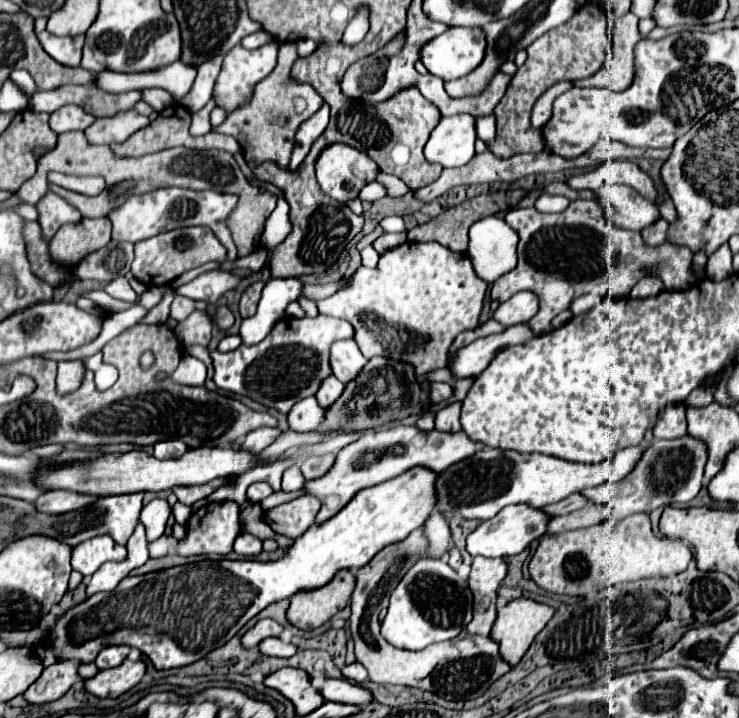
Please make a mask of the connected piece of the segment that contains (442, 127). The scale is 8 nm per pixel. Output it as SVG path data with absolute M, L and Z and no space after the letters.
M455 114L441 118L425 146L425 158L443 168L465 166L475 156L475 118L469 114Z

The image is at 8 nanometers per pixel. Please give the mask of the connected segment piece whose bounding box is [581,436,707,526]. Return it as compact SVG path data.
M691 436L679 440L655 440L639 458L635 468L619 482L607 482L597 488L585 488L581 494L595 506L607 506L609 514L605 522L619 524L633 514L651 514L659 506L687 504L703 486L703 468L707 462L707 450L703 442Z

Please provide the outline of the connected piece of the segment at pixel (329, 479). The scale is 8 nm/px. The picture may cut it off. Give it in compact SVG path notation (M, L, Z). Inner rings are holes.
M399 426L399 428L391 428L391 430L383 430L383 432L373 432L367 434L363 438L359 438L357 442L345 446L337 460L335 466L329 470L329 474L317 478L317 480L309 480L305 490L307 494L315 494L321 502L323 502L323 510L319 512L319 522L329 520L331 516L335 516L341 508L347 506L347 502L363 488L371 488L379 482L387 482L391 478L397 478L399 474L423 466L435 474L443 472L447 466L469 458L473 452L477 452L477 446L467 438L467 434L443 434L443 432L421 432L419 428L411 428L411 426Z

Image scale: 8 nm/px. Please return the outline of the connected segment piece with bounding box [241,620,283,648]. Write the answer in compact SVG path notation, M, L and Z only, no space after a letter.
M259 620L245 636L243 636L243 646L245 648L257 648L265 638L271 636L281 636L283 634L283 626L275 620Z

